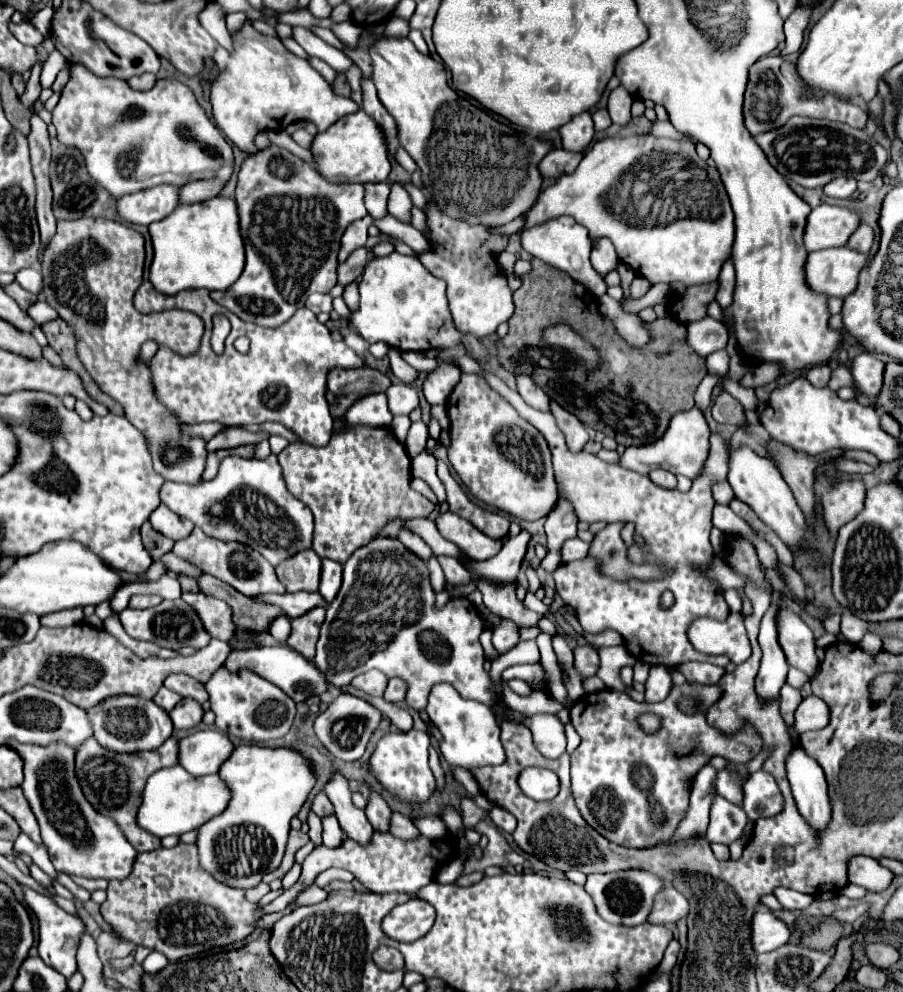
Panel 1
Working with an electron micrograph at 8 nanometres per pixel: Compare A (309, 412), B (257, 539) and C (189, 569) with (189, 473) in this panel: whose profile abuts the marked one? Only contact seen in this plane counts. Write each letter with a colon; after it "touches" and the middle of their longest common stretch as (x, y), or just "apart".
A: touches (167, 310)
B: touches (183, 482)
C: apart

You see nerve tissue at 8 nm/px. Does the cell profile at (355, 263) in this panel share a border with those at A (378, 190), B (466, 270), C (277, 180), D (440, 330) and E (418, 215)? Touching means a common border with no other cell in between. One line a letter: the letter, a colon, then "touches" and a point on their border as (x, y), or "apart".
A: apart
B: apart
C: touches (336, 272)
D: touches (364, 267)
E: apart

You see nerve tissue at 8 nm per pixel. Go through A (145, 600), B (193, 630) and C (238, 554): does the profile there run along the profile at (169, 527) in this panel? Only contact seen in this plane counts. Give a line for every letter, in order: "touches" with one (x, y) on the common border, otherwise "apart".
A: apart
B: apart
C: touches (185, 537)

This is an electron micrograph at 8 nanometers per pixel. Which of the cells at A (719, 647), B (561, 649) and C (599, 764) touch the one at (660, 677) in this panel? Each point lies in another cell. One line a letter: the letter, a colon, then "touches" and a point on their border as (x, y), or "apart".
A: apart
B: apart
C: touches (662, 699)

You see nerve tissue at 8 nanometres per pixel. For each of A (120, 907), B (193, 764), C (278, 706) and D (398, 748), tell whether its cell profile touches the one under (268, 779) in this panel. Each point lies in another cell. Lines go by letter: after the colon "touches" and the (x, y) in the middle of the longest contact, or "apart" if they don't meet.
A: touches (211, 873)
B: touches (227, 759)
C: touches (251, 742)
D: apart

